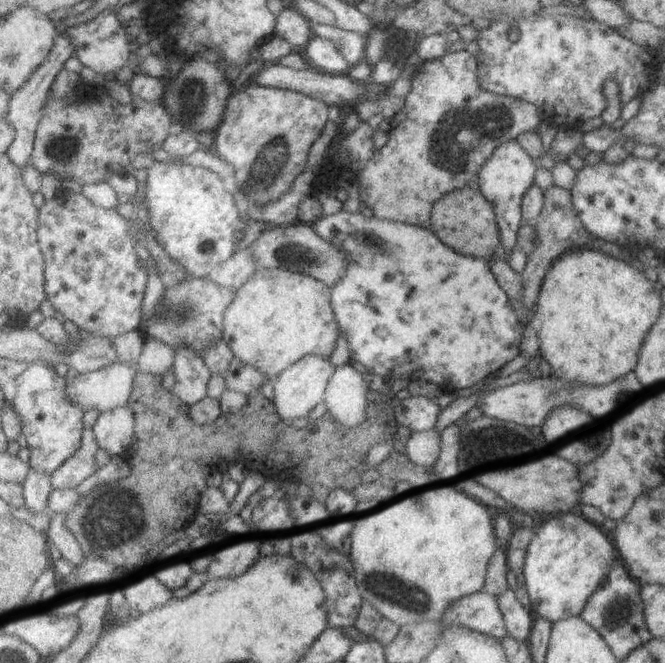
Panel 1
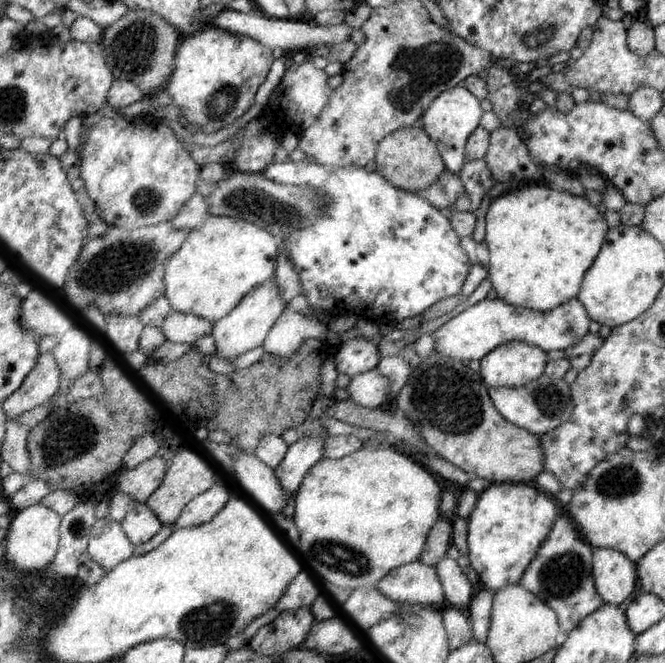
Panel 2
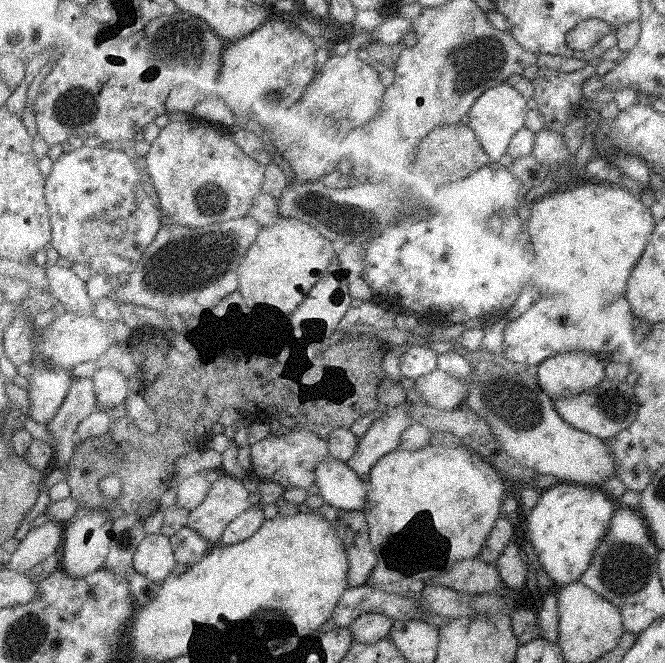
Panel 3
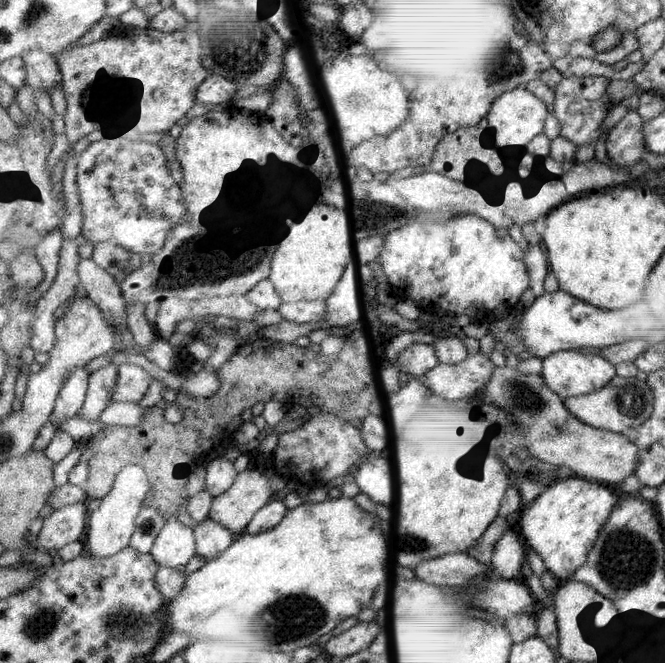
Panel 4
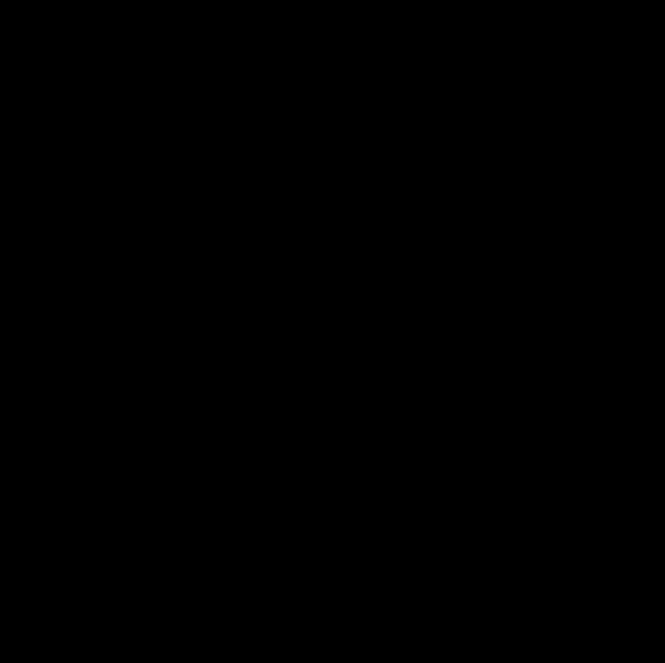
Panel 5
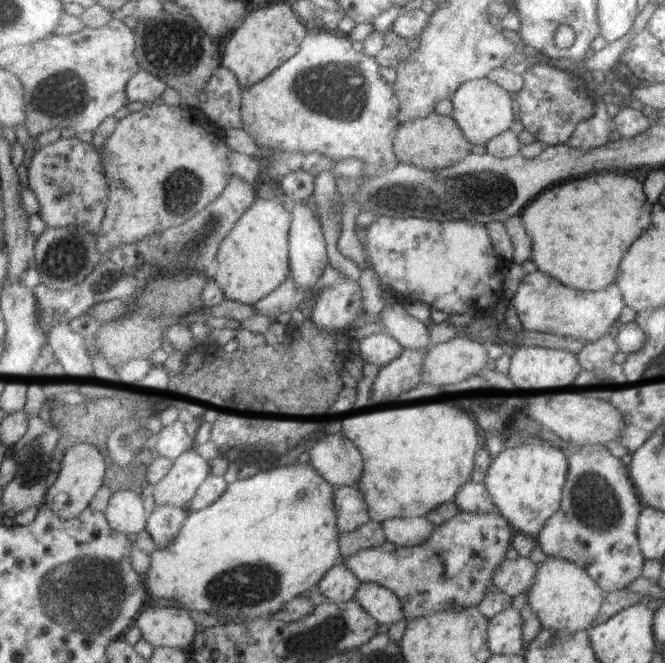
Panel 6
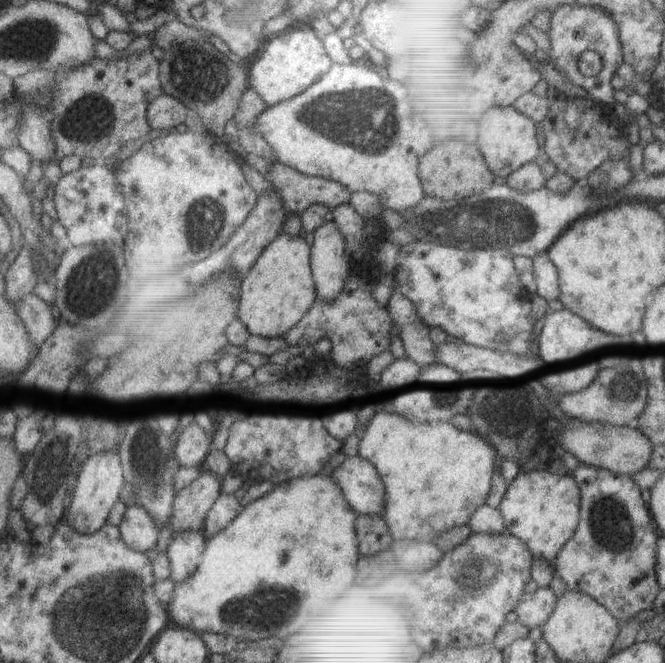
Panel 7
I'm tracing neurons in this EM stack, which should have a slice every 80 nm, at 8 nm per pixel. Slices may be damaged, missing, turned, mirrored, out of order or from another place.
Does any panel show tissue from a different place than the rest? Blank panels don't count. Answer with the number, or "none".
none

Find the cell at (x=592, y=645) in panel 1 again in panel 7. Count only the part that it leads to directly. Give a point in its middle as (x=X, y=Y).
(x=582, y=630)

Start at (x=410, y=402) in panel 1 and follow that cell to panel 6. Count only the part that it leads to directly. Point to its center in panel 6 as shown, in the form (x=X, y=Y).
(x=382, y=349)

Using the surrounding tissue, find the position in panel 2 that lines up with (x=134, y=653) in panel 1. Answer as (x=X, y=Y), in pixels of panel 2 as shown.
(x=99, y=607)

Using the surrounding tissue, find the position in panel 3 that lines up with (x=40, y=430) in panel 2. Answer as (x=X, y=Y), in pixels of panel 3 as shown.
(x=85, y=446)

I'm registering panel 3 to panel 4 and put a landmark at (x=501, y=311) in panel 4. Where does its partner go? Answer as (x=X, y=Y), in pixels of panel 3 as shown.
(x=499, y=317)

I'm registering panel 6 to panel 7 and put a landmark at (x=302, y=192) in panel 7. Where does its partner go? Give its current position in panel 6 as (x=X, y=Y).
(x=279, y=164)

